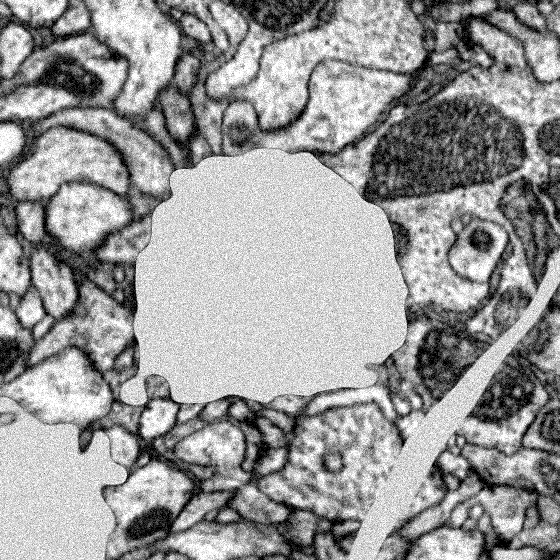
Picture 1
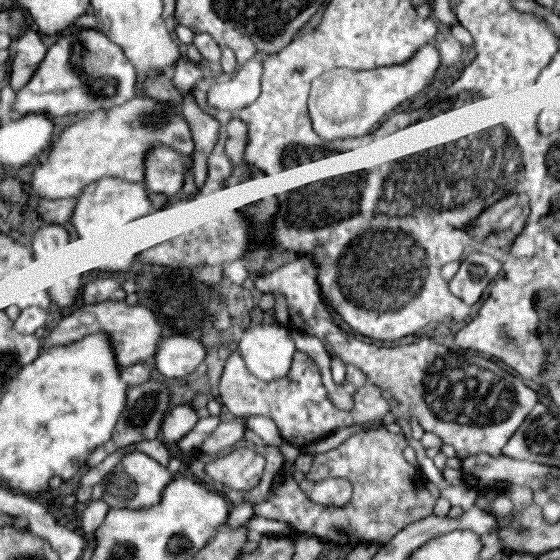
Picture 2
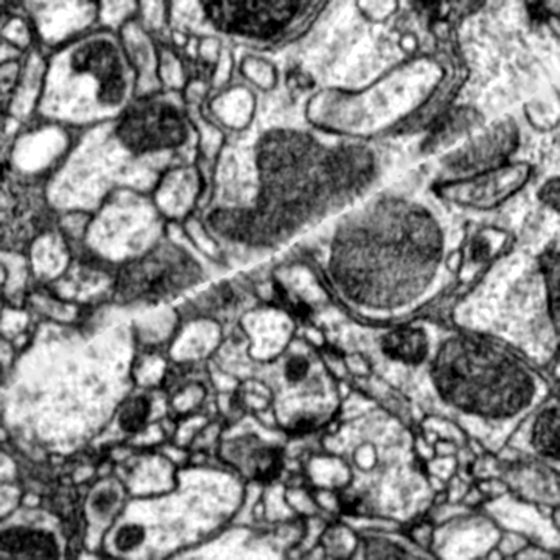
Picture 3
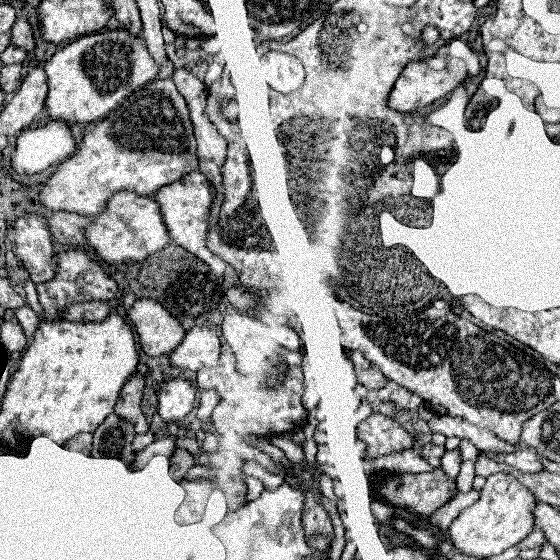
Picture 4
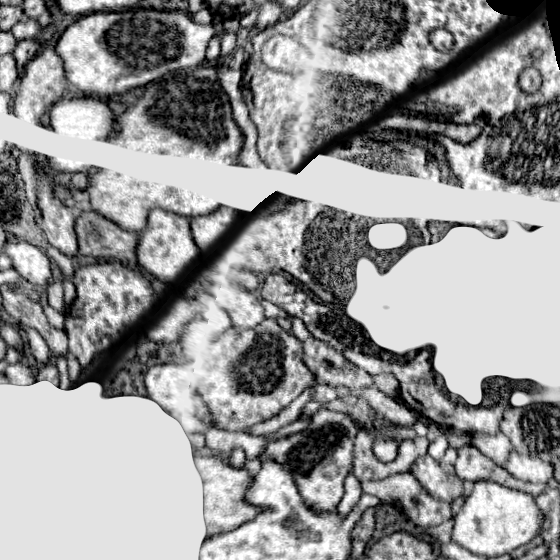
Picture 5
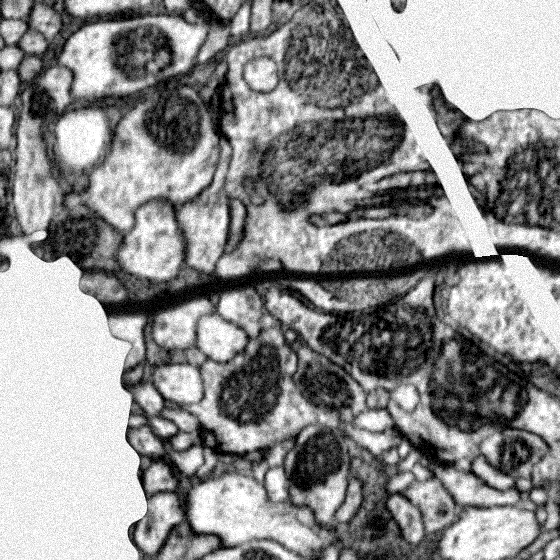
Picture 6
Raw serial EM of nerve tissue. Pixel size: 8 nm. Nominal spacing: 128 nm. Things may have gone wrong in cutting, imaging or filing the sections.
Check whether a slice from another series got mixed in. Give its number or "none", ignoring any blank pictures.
none

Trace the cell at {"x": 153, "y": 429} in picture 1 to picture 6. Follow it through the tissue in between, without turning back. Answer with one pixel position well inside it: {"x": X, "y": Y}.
{"x": 183, "y": 386}

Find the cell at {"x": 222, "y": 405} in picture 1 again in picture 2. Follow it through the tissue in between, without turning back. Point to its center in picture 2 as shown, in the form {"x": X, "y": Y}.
{"x": 229, "y": 432}

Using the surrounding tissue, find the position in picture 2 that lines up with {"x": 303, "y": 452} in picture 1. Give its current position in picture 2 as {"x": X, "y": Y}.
{"x": 315, "y": 481}

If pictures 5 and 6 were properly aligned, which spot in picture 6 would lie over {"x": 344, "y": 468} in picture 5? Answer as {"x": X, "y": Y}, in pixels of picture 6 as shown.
{"x": 329, "y": 498}

